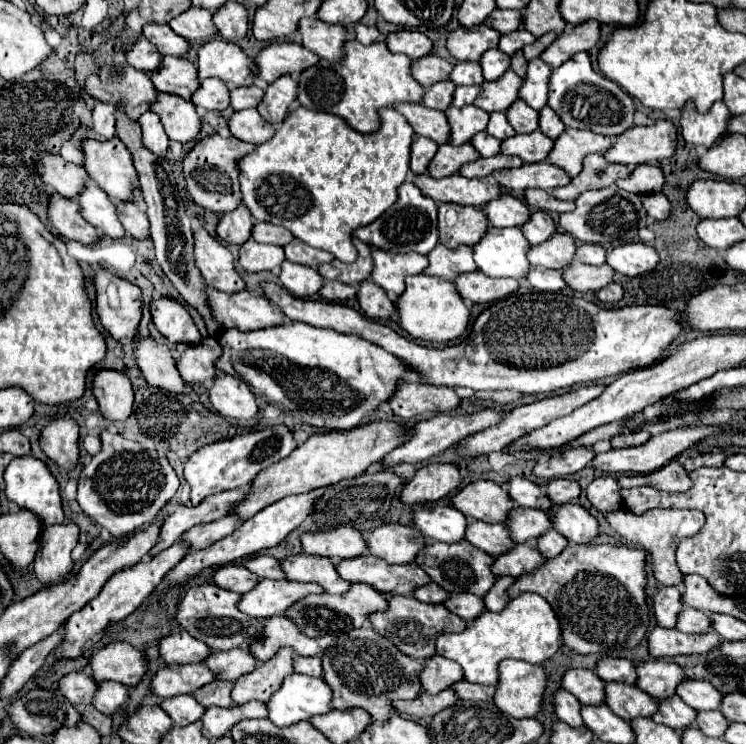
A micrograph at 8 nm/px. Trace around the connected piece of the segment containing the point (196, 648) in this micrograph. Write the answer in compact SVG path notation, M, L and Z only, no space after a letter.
M188 632L170 634L160 640L160 656L168 664L196 664L212 654L202 640L192 638Z

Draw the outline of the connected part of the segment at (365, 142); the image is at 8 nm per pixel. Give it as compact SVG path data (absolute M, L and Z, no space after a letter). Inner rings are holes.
M298 106L290 110L270 142L256 146L254 154L240 160L242 200L258 222L284 226L302 242L334 254L340 262L352 264L358 256L352 244L352 232L360 226L372 224L398 200L398 186L406 180L410 170L412 138L414 128L394 108L384 110L384 120L378 132L362 134L336 114L310 112L308 108Z

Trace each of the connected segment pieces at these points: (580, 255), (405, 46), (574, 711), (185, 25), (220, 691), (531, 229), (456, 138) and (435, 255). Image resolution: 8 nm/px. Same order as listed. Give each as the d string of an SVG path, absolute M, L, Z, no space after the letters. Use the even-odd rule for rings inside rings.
M582 244L576 250L576 260L584 262L584 264L592 264L592 266L602 266L602 264L606 264L606 250L602 246Z
M400 30L400 32L388 34L386 44L390 52L406 54L410 60L418 60L432 52L432 42L428 40L426 34L418 30Z
M558 690L554 694L554 712L556 712L556 716L572 728L582 728L584 726L580 708L582 708L582 704L570 692Z
M190 8L186 10L186 14L180 14L178 18L170 20L170 28L186 38L186 40L196 40L196 42L206 42L206 40L212 40L218 30L212 22L212 10L204 10L204 8Z
M218 680L214 686L204 686L202 690L196 690L192 696L202 704L202 706L234 706L230 692L232 692L234 682L224 682Z
M538 210L538 212L532 214L530 222L526 226L522 226L522 232L526 234L528 242L532 246L536 246L536 244L546 242L552 234L556 234L556 224L554 224L554 220L552 220L552 216L548 212Z
M450 106L450 110L446 110L446 118L452 126L450 144L462 146L468 144L472 136L486 130L490 114L486 110L480 110L478 106L464 106L464 108Z
M438 244L430 254L428 254L430 266L424 270L428 276L438 276L444 280L456 280L456 276L464 272L474 272L478 270L474 258L472 258L472 248L470 246L460 246L458 250L446 250L446 246Z

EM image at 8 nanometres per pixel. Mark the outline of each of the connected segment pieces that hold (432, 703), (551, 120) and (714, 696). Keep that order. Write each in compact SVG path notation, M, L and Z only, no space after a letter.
M450 688L450 690L444 690L442 694L420 694L420 698L416 700L410 700L410 702L396 702L394 708L402 714L408 714L408 716L416 716L416 718L432 718L436 716L438 712L442 712L444 708L448 706L454 706L458 700L458 694Z
M544 106L542 110L540 110L540 130L548 136L548 138L552 138L552 140L556 140L562 132L564 132L564 124L562 124L562 120L558 118L558 114L554 114L554 110L550 108L550 106Z
M686 680L678 686L678 696L694 706L694 710L720 710L724 694L718 692L710 682L700 680Z

